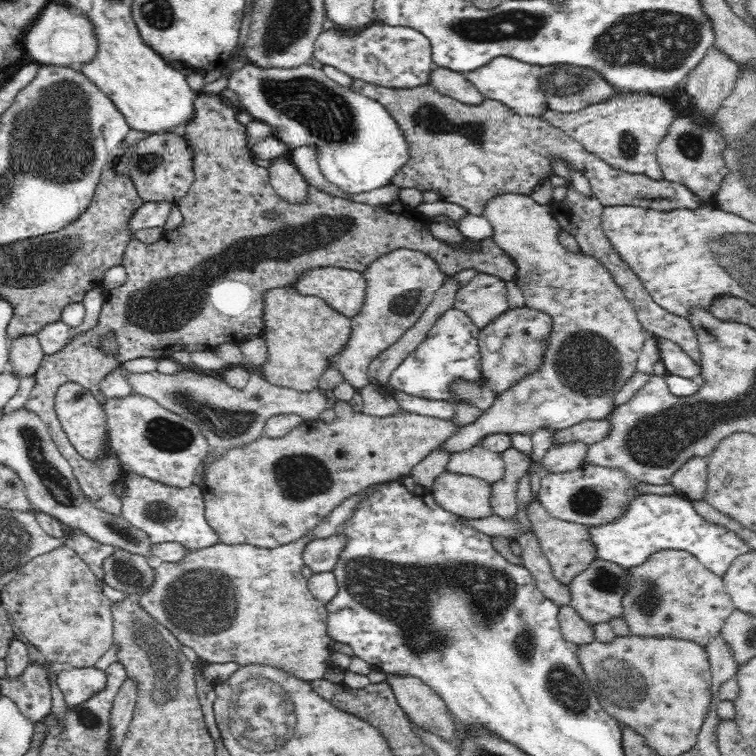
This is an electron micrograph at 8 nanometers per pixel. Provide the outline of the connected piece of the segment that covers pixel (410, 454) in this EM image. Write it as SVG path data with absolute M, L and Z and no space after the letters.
M341 400L333 409L336 411L334 422L303 420L300 426L284 436L262 436L244 446L224 451L203 468L204 516L220 542L273 549L297 541L354 493L409 475L413 466L462 428L453 420L406 412L384 418L368 416L362 411L353 412L351 404Z

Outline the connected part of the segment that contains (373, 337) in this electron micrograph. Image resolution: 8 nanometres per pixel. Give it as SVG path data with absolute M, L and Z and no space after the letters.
M399 248L399 250L378 258L370 264L370 267L362 273L362 276L366 279L367 284L364 304L362 304L357 315L349 317L352 327L349 341L338 354L335 354L334 358L330 358L329 364L330 369L336 369L345 378L345 382L348 382L356 389L369 384L367 376L369 375L368 368L370 364L379 356L380 352L384 352L386 348L390 348L394 342L400 340L402 334L422 316L426 307L434 300L434 294L446 284L445 282L449 278L440 271L440 265L436 261L408 248Z

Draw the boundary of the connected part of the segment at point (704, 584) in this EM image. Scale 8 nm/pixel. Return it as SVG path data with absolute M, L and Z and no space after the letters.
M658 551L645 563L625 570L627 589L622 599L623 619L632 635L643 637L676 637L706 645L721 632L726 618L735 609L726 592L723 578L710 572L694 555L686 551Z

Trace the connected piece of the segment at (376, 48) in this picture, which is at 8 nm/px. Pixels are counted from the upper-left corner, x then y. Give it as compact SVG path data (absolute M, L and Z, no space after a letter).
M383 23L359 31L336 27L323 30L317 36L313 56L323 65L337 68L354 79L386 88L414 88L428 84L430 73L436 67L428 37L413 28Z

